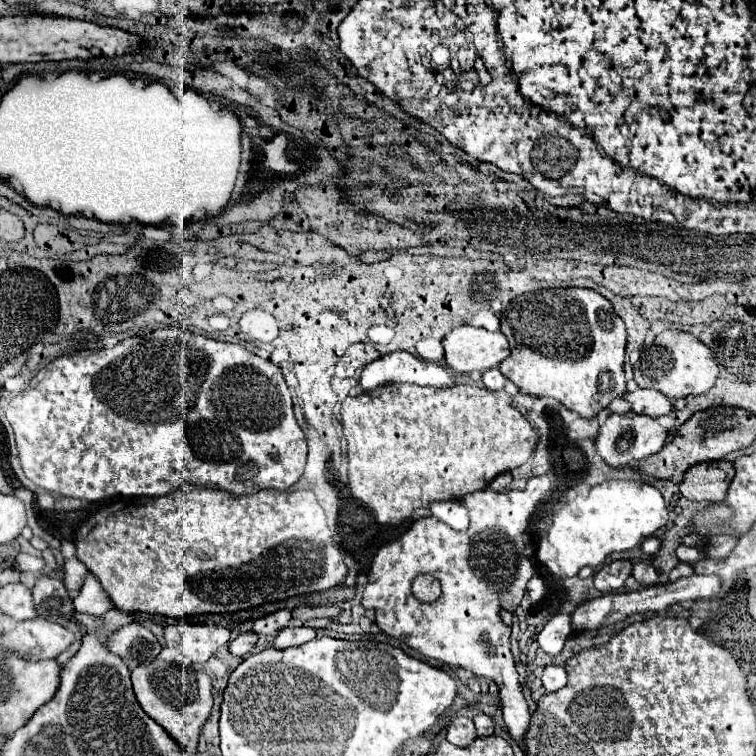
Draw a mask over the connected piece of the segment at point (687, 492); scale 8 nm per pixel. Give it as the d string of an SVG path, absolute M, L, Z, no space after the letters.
M706 461L692 465L680 483L680 493L690 501L722 503L726 499L728 485L734 479L732 461Z

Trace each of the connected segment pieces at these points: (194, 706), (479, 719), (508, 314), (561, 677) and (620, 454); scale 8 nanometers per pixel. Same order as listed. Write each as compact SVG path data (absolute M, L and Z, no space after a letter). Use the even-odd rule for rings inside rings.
M156 657L154 661L146 665L138 665L132 671L132 685L142 709L154 721L158 721L158 725L162 725L170 733L170 737L178 741L182 749L194 747L194 743L198 741L200 729L212 709L210 677L206 673L192 671L178 663L166 663Z
M478 713L474 715L474 725L476 725L476 733L478 737L486 737L486 735L492 735L494 733L494 723L492 723L492 717L484 715L484 713Z
M582 287L570 289L544 289L536 293L526 293L508 303L500 317L500 331L510 343L510 357L500 363L500 371L522 391L538 397L552 397L560 401L570 411L582 417L596 417L598 411L606 409L612 399L626 393L624 381L624 351L626 351L626 325L616 315L612 303L592 291Z
M548 665L542 673L542 685L546 691L558 691L566 685L566 671L560 665Z
M612 413L606 423L600 427L600 433L594 441L596 445L596 453L604 459L604 463L608 463L610 467L626 467L632 459L640 461L648 455L658 453L664 447L664 439L666 439L666 429L654 419L654 417L644 417L644 415L636 415L636 413Z

